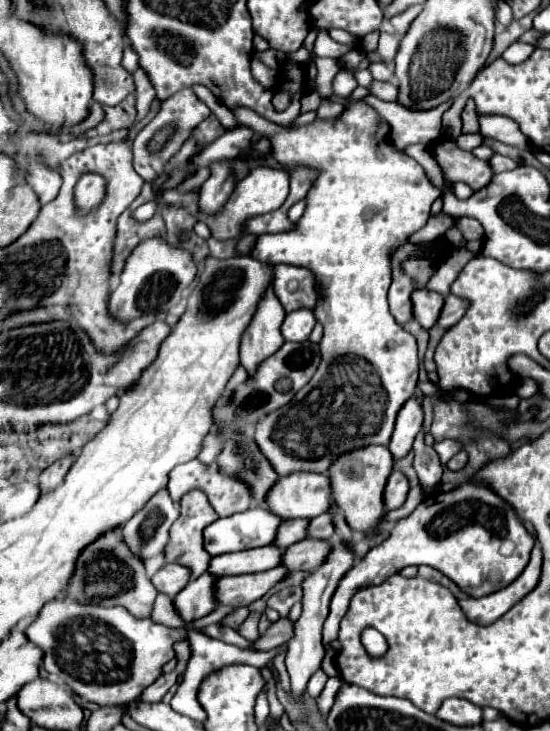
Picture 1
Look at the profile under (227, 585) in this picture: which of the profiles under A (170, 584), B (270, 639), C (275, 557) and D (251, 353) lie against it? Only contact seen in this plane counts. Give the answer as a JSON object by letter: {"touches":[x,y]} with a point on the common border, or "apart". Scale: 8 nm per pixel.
{"A":"apart","B":"apart","C":{"touches":[251,573]},"D":"apart"}

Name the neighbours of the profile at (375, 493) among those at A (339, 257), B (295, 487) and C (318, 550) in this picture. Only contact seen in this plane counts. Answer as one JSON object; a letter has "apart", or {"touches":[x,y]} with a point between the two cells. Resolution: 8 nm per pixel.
{"A":{"touches":[353,451]},"B":{"touches":[331,487]},"C":"apart"}

